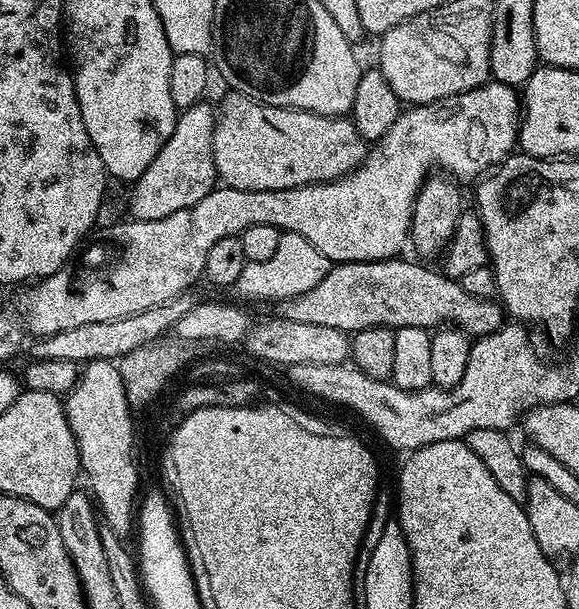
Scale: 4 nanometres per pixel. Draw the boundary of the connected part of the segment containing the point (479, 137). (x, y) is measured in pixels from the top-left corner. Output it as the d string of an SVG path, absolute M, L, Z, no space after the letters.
M490 80L488 83L480 85L477 89L467 90L466 93L456 93L454 97L445 97L442 101L432 101L426 105L414 105L406 108L397 116L395 123L391 123L391 131L387 131L387 135L383 135L380 141L376 142L366 152L365 158L361 160L360 165L351 170L345 177L337 177L334 181L315 185L298 185L296 189L284 189L283 191L239 191L238 189L228 187L215 187L207 195L203 195L203 199L199 199L199 203L195 203L191 207L183 207L183 211L175 211L175 215L167 215L167 219L151 219L150 221L125 219L122 225L114 227L113 233L117 236L114 241L105 241L102 245L86 244L84 246L84 249L86 248L85 254L83 254L83 249L80 256L68 267L60 269L55 275L50 277L42 277L40 281L30 288L33 290L30 291L29 298L25 301L23 324L34 338L40 339L55 335L59 331L67 331L70 327L80 327L83 323L103 323L107 319L123 319L127 315L135 315L139 311L147 311L156 305L174 301L176 297L188 294L190 292L189 288L197 280L199 282L202 280L203 270L207 263L207 251L211 251L211 247L215 247L215 243L219 243L219 239L238 236L243 231L247 231L247 227L259 227L259 223L267 223L267 227L275 227L282 231L303 235L303 239L307 239L307 243L311 243L311 247L315 247L315 251L322 253L331 263L343 261L388 261L396 258L400 254L397 252L404 245L406 248L407 242L410 240L411 230L409 224L413 218L413 201L417 198L417 193L421 190L421 184L424 183L426 176L434 171L441 170L458 182L476 182L478 178L500 165L506 157L514 152L515 146L519 141L519 122L522 112L523 105L519 100L518 90L512 85L504 85L498 81Z

